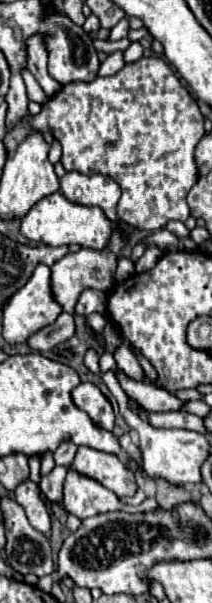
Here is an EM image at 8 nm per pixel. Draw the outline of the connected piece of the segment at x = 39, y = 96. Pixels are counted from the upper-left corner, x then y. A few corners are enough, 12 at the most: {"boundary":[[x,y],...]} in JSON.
{"boundary":[[23,69],[23,81],[27,85],[29,99],[45,105],[49,101],[45,91],[37,85],[27,69]]}

